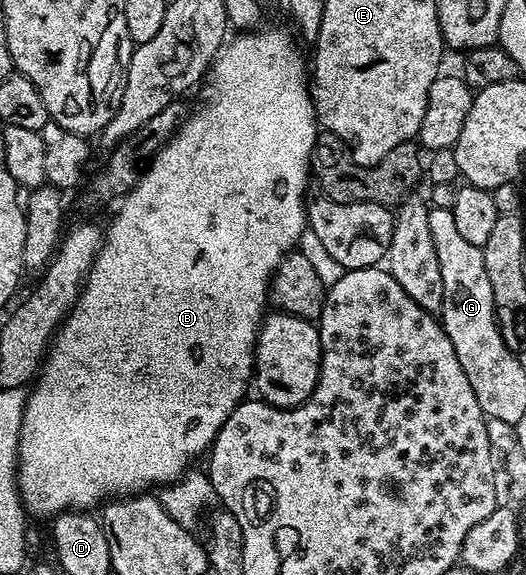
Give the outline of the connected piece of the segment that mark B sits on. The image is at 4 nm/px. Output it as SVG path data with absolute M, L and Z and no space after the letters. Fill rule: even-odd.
M257 28L255 31L244 31L236 38L229 40L227 44L217 53L215 61L212 62L207 74L206 80L199 86L200 102L196 106L191 106L190 112L181 120L180 127L173 137L165 143L159 151L152 156L143 173L140 174L140 180L129 193L123 194L119 202L120 210L116 213L116 218L109 225L106 225L104 242L94 259L94 263L88 272L88 280L84 283L84 288L80 291L80 298L68 313L68 318L63 321L59 329L56 330L56 336L53 337L51 345L48 346L48 356L45 357L43 365L40 366L40 372L31 386L24 402L24 414L22 415L22 427L20 428L20 442L18 443L18 455L16 456L16 486L20 489L20 499L24 502L25 510L33 517L45 517L51 519L57 517L59 513L65 511L92 511L97 507L113 499L123 499L133 495L144 495L157 487L170 485L179 481L185 473L189 472L191 461L195 457L203 458L209 452L226 419L230 419L230 411L238 407L240 402L245 400L247 389L250 389L250 382L254 377L254 366L256 364L256 340L260 334L260 322L266 316L266 308L270 301L270 286L272 277L276 273L276 268L282 263L282 259L293 252L300 244L300 236L306 232L306 196L304 192L310 185L310 166L312 164L312 149L316 145L316 135L318 132L318 122L316 119L316 108L312 105L312 94L310 92L310 69L304 65L304 57L300 54L300 49L296 46L297 38L287 33L284 29L264 29ZM289 53L292 56L292 70L284 74L284 56Z

